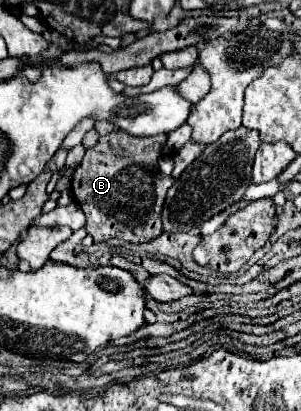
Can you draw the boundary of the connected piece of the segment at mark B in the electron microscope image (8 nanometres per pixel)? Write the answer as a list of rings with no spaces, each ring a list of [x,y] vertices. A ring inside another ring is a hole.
[[[111,131],[105,137],[99,137],[97,145],[87,149],[83,161],[79,167],[75,167],[75,173],[71,177],[71,193],[75,203],[83,209],[87,223],[85,229],[93,237],[93,243],[107,241],[111,237],[119,237],[129,243],[149,243],[157,235],[161,235],[161,209],[165,201],[167,189],[173,185],[173,177],[159,173],[157,161],[161,157],[161,149],[167,135],[153,135],[153,137],[133,137],[125,131]]]

